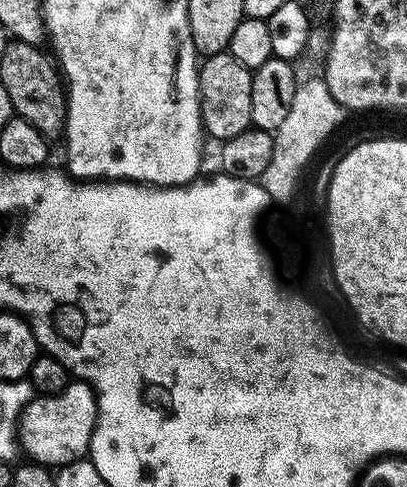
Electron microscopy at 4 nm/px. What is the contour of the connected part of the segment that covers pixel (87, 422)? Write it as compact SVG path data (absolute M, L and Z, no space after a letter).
M81 380L70 381L59 394L31 397L23 405L16 423L16 438L21 453L26 453L31 463L47 468L81 462L89 455L97 419L98 396L92 387Z

